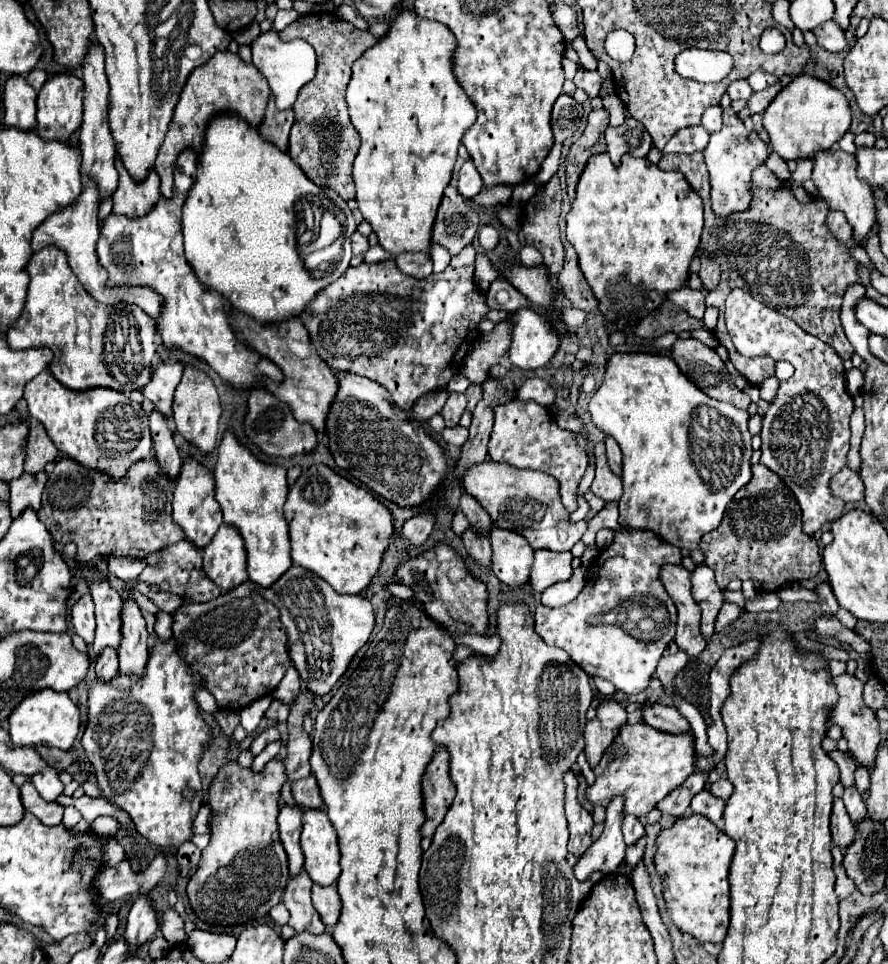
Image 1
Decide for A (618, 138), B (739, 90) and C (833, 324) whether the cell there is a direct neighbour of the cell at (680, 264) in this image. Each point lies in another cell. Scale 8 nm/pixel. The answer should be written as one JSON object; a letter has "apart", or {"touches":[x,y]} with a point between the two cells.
{"A":{"touches":[621,158]},"B":"apart","C":{"touches":[698,196]}}

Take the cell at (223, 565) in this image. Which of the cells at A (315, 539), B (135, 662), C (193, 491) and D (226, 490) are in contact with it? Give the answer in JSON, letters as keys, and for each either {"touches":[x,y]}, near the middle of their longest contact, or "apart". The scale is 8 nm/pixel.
{"A":"apart","B":"apart","C":{"touches":[213,536]},"D":{"touches":[243,547]}}

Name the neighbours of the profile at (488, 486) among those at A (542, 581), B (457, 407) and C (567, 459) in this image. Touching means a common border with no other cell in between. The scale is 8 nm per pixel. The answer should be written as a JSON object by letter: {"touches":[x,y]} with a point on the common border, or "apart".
{"A":{"touches":[551,550]},"B":"apart","C":{"touches":[542,472]}}

